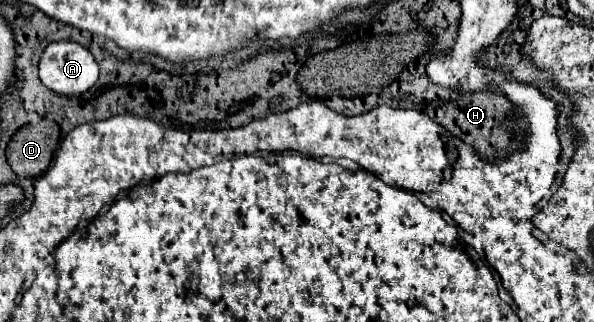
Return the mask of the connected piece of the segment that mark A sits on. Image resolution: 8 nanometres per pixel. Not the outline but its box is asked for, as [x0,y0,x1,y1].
[40,42,98,96]

